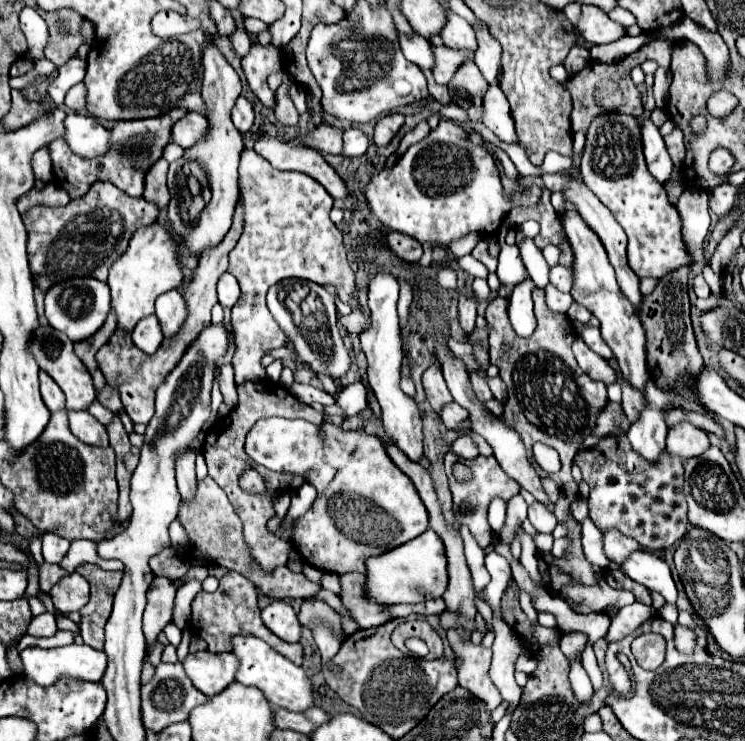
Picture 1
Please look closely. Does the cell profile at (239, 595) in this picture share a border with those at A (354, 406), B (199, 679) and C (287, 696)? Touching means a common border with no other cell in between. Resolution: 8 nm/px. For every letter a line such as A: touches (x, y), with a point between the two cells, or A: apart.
A: apart
B: touches (218, 652)
C: touches (268, 645)

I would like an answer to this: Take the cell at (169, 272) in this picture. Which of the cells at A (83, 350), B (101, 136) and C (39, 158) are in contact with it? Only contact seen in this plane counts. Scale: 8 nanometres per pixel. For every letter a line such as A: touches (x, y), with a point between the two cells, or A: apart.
A: touches (116, 316)
B: apart
C: apart

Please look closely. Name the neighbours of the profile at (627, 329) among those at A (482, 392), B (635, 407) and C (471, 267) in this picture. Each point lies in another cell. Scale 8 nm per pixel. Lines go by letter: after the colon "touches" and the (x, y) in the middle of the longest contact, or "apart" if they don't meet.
A: apart
B: touches (632, 386)
C: apart

